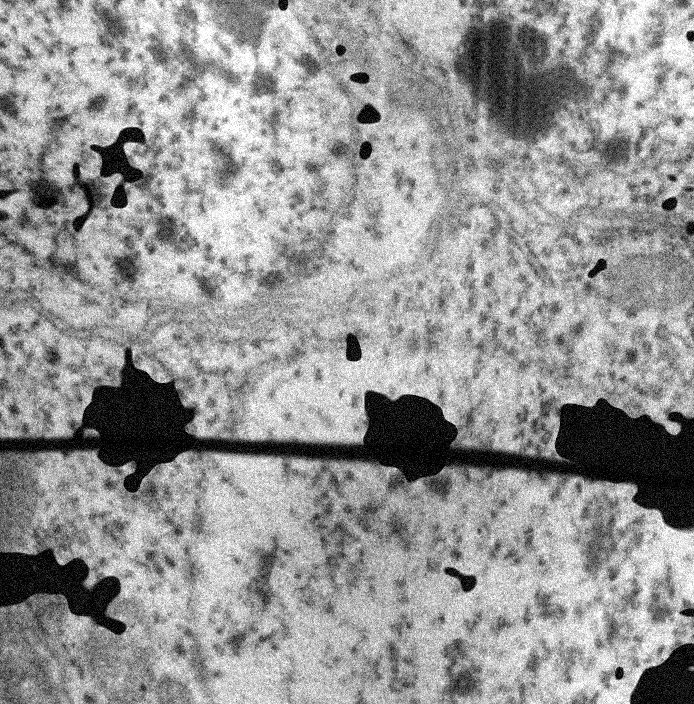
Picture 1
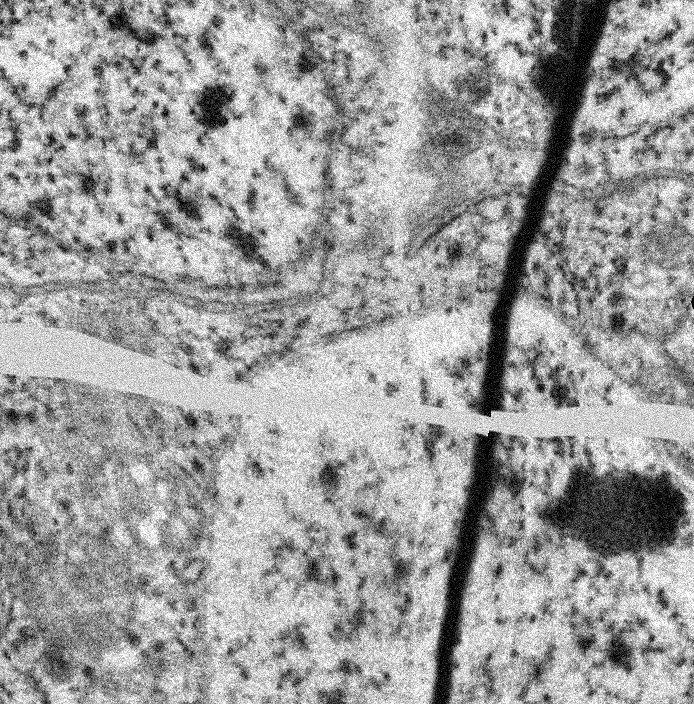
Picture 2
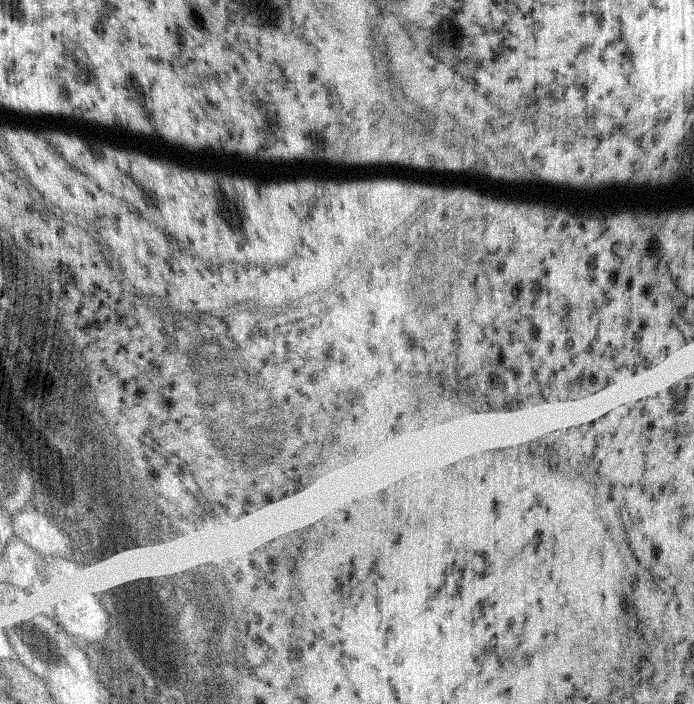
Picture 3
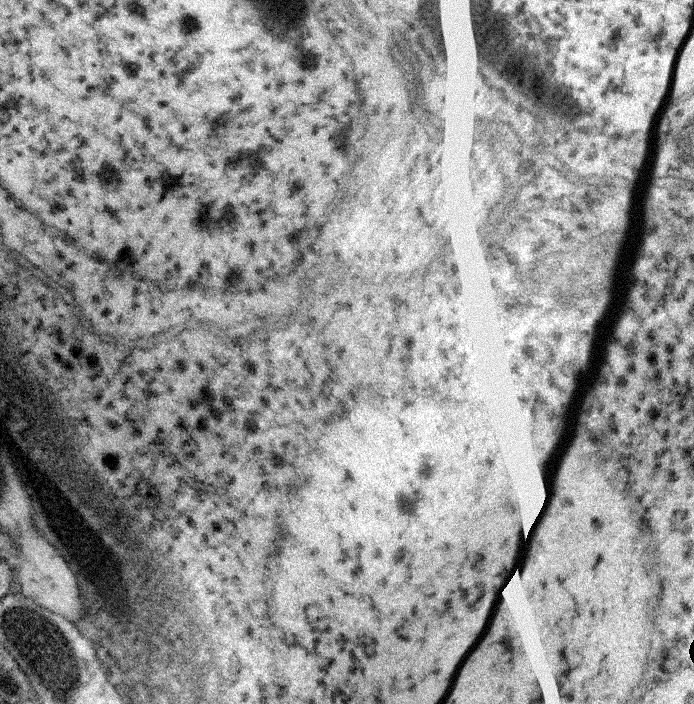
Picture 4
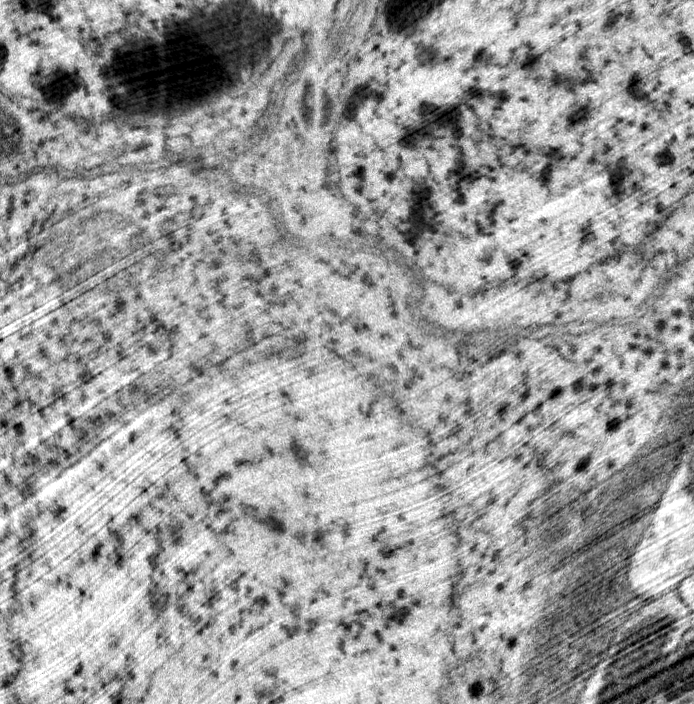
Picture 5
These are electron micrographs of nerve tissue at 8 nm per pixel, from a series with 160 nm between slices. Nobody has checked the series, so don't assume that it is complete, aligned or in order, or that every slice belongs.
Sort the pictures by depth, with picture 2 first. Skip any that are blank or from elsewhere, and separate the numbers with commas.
2, 1, 5, 4, 3

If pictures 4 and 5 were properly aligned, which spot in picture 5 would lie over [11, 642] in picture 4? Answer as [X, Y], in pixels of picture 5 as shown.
[665, 640]

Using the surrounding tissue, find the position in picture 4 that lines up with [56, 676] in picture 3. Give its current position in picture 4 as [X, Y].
[59, 673]

